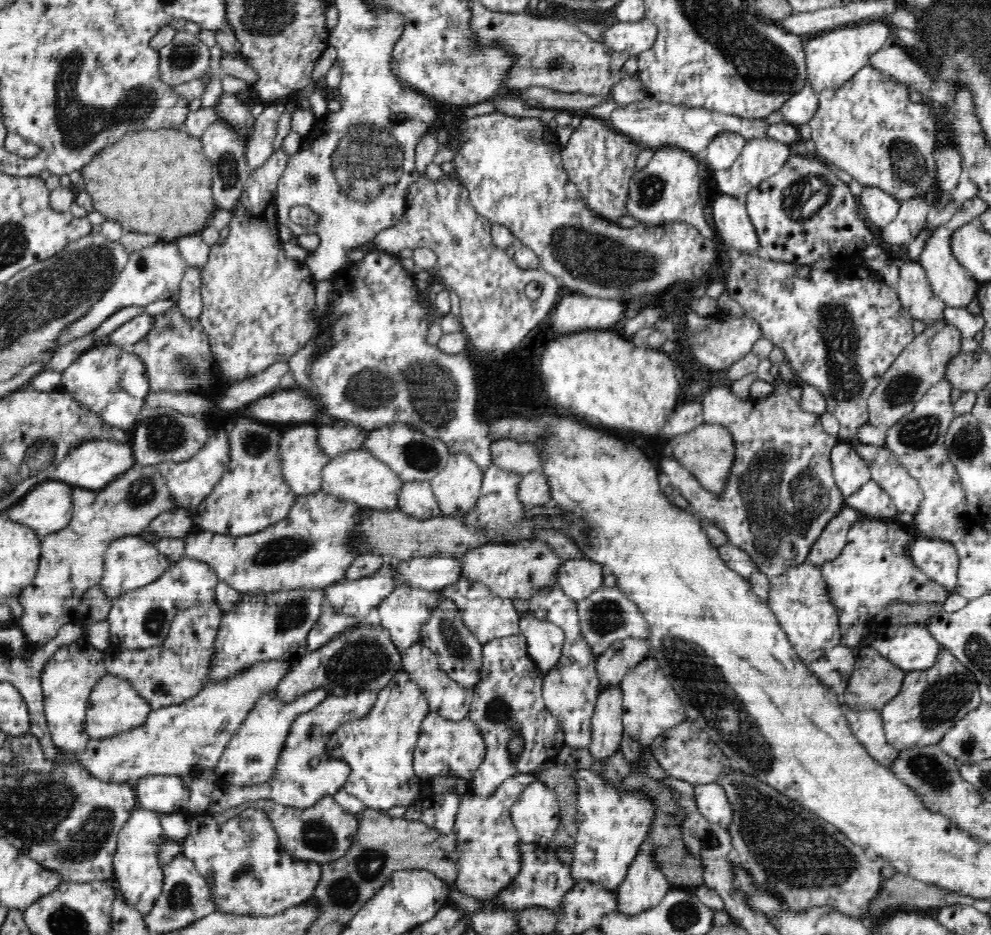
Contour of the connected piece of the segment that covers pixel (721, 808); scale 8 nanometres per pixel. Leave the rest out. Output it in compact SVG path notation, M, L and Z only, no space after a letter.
M719 784L695 785L695 799L704 818L728 828L733 819L731 804Z

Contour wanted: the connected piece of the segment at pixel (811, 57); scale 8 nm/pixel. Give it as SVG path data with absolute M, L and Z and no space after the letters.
M873 19L832 31L820 32L805 40L803 49L807 66L807 81L816 94L843 86L861 68L868 65L869 58L878 52L884 46L884 42L890 38L889 27L886 21L880 22Z

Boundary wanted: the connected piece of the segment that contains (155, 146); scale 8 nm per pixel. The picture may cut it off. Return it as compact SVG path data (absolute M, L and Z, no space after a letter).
M184 129L128 131L99 150L80 173L86 184L85 191L93 202L92 210L118 221L127 233L154 235L161 242L174 242L178 237L200 234L217 208L211 189L211 160L204 152L201 139Z

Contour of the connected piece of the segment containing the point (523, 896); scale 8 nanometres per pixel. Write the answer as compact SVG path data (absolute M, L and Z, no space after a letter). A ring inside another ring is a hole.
M520 842L517 849L521 856L521 867L512 882L497 894L500 908L504 908L504 911L522 911L531 907L544 907L560 914L562 897L576 883L570 876L569 865L556 858L555 854L548 852L546 847Z

